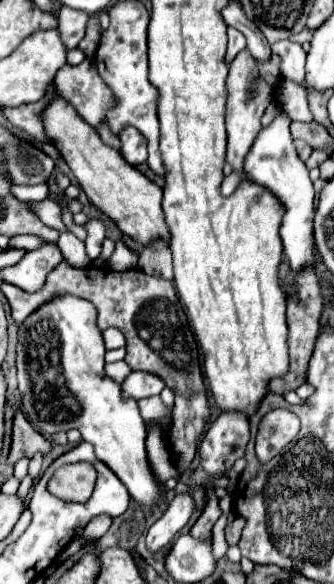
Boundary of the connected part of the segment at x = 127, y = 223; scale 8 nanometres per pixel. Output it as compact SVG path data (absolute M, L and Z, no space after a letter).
M50 82L46 90L46 98L50 104L46 106L46 112L42 114L42 124L46 128L46 136L50 136L52 144L58 148L66 164L70 166L72 174L76 176L80 188L86 192L88 200L102 210L110 220L116 222L116 226L122 230L122 234L132 236L138 244L146 246L152 238L164 238L170 240L164 214L162 214L162 188L156 186L152 180L148 180L142 172L138 172L134 166L126 164L122 160L122 154L110 146L106 146L96 128L90 128L62 96L56 92L56 84Z

